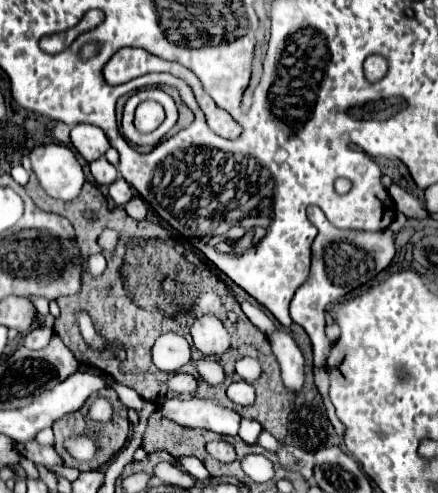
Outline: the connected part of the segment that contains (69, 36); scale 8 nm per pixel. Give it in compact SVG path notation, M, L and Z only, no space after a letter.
M74 26L74 28L66 30L66 32L52 34L52 36L44 36L44 38L40 40L40 48L42 48L44 52L48 52L48 54L62 52L62 50L66 50L66 48L68 48L80 34L84 34L84 32L86 32L86 28L84 28L82 32L76 32L76 26Z

